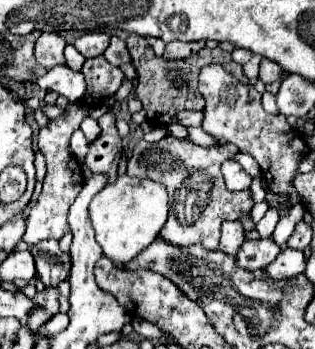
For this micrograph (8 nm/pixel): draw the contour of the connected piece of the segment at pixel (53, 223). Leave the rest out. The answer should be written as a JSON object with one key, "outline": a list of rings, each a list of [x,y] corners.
{"outline":[[[68,104],[68,106],[64,106],[64,110],[66,112],[62,116],[48,120],[48,124],[44,128],[40,128],[40,134],[38,134],[38,148],[46,156],[46,178],[44,178],[44,186],[42,186],[42,192],[38,196],[38,202],[36,202],[36,206],[32,206],[30,216],[28,216],[26,234],[22,238],[26,244],[38,244],[46,238],[60,240],[66,232],[70,232],[68,208],[72,206],[72,202],[74,202],[74,198],[80,192],[80,186],[84,182],[82,168],[70,152],[70,136],[74,130],[80,128],[80,122],[88,114],[88,106]]]}

